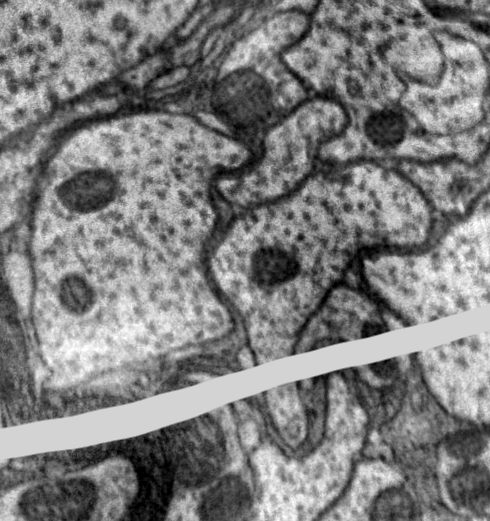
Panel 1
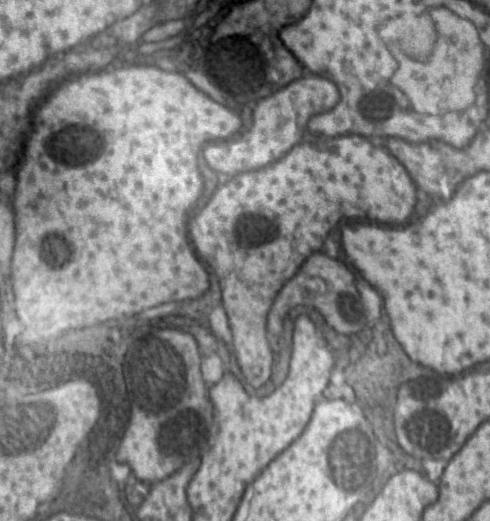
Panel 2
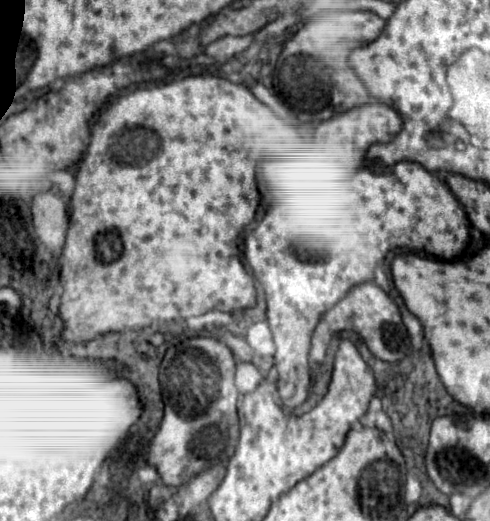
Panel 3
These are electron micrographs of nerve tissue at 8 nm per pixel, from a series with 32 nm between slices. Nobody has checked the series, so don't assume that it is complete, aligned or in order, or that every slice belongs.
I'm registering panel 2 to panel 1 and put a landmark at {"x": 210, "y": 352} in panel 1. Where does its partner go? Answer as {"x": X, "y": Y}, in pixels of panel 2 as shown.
{"x": 183, "y": 311}

